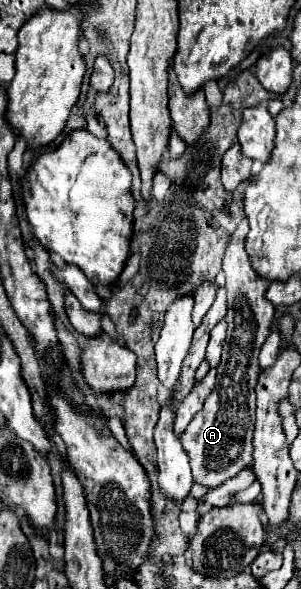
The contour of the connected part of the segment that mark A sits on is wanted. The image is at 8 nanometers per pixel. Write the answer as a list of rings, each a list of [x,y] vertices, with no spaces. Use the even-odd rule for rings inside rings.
[[[235,237],[229,239],[229,247],[225,249],[223,273],[227,277],[225,289],[227,289],[227,305],[229,307],[227,307],[225,321],[229,327],[227,327],[227,339],[223,343],[221,363],[217,365],[217,385],[215,385],[213,393],[207,397],[205,407],[193,417],[193,421],[189,423],[189,427],[181,435],[181,445],[185,447],[185,453],[189,455],[193,481],[199,485],[207,485],[211,489],[225,483],[227,479],[231,479],[233,475],[237,475],[239,471],[243,471],[245,467],[249,467],[253,463],[251,439],[253,439],[253,431],[255,431],[255,385],[257,385],[257,377],[261,373],[261,367],[257,363],[257,355],[259,355],[259,349],[261,349],[265,337],[271,333],[273,315],[275,315],[275,307],[265,299],[269,279],[261,279],[253,271],[243,241],[237,241]]]

